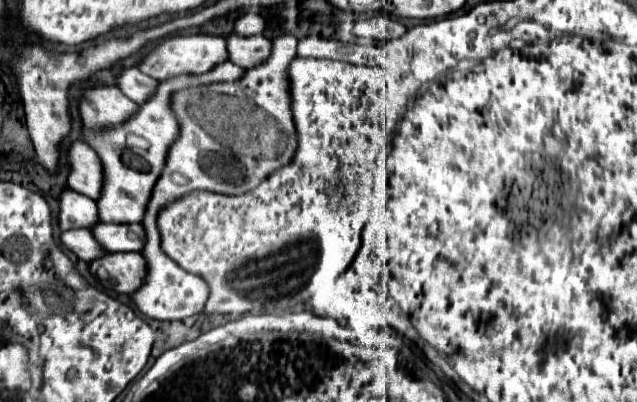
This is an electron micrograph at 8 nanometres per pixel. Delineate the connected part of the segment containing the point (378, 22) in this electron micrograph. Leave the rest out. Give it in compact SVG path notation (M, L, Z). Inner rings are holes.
M367 18L367 20L357 20L355 22L355 36L359 38L373 38L373 40L389 40L391 32L385 32L385 20L381 18Z

